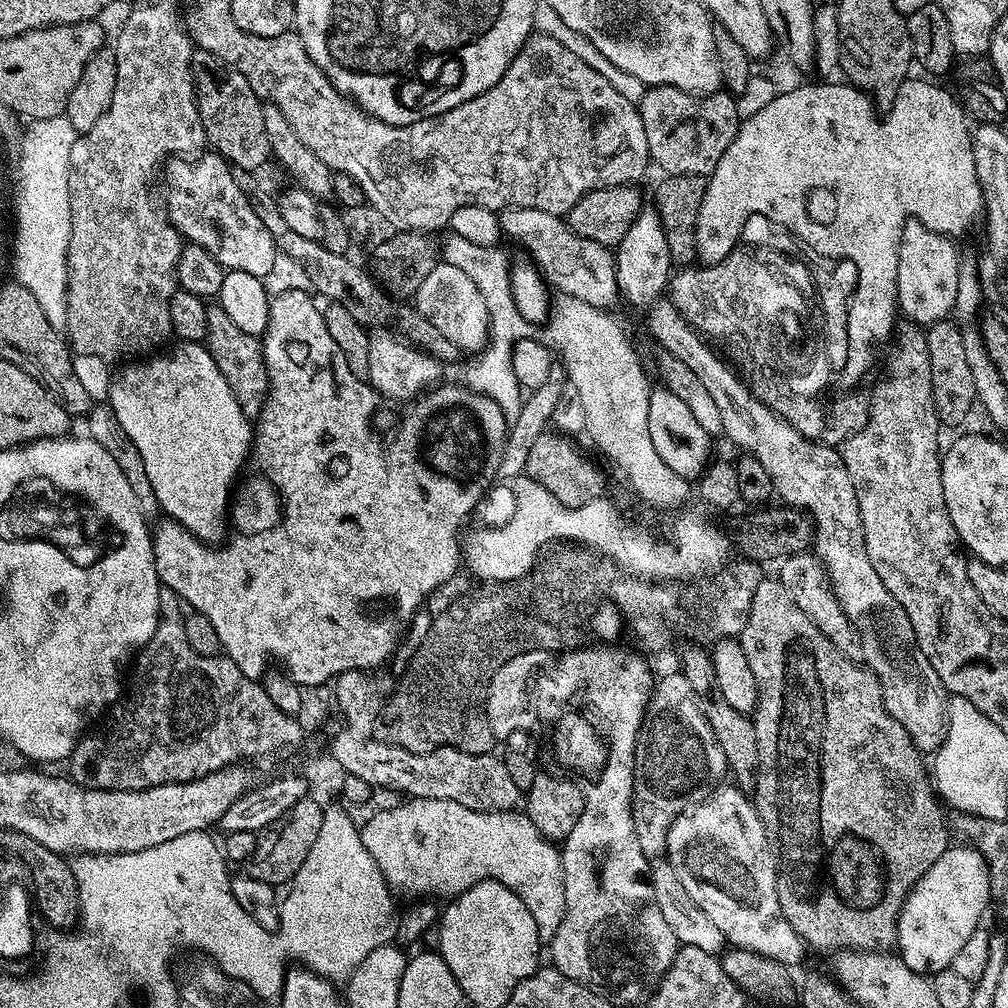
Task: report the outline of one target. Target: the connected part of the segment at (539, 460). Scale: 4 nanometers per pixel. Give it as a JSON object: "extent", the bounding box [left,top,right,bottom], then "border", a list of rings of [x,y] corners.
{"extent":[524,431,605,508],"border":[[[544,431],[535,439],[524,468],[531,480],[546,486],[546,490],[550,490],[550,494],[554,494],[554,498],[558,498],[558,502],[567,508],[581,508],[586,506],[586,502],[594,502],[605,495],[604,476],[599,466],[590,457],[583,456],[576,449],[576,443],[575,439],[559,431]]]}

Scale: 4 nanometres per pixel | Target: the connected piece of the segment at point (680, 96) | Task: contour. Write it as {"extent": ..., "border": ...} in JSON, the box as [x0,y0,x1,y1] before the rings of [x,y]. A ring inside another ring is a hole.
{"extent":[638,84,741,178],"border":[[[657,84],[645,91],[643,99],[638,102],[638,111],[642,118],[642,126],[646,130],[649,157],[661,168],[661,173],[670,176],[694,174],[705,178],[712,175],[712,171],[722,162],[722,154],[726,154],[726,146],[734,142],[741,126],[740,115],[736,109],[736,96],[727,91],[697,94],[683,92],[674,86]]]}

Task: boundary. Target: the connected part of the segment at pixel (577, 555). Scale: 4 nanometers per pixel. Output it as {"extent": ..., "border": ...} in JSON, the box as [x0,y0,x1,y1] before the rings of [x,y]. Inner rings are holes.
{"extent":[373,542,623,755],"border":[[[575,542],[553,543],[522,578],[485,583],[480,586],[484,588],[454,601],[445,612],[438,613],[425,630],[420,649],[409,658],[404,677],[385,699],[373,728],[373,737],[381,744],[411,752],[457,748],[466,754],[489,755],[493,751],[494,737],[486,718],[486,694],[494,674],[498,674],[510,658],[518,658],[518,654],[552,654],[556,636],[564,636],[564,644],[568,644],[572,636],[584,644],[586,638],[580,635],[580,630],[588,632],[590,628],[590,622],[584,616],[591,621],[598,604],[596,591],[597,594],[598,590],[604,593],[608,588],[608,580],[600,580],[600,576],[620,576],[623,571],[621,568],[618,572],[608,572],[615,561],[596,560],[596,556],[592,556],[594,551],[594,548]]]}

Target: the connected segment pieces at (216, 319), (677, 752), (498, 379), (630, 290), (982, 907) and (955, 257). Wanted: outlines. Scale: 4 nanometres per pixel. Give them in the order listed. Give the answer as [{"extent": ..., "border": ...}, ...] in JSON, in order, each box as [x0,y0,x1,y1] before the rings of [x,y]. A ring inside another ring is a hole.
[{"extent":[206,306,268,418],"border":[[[218,306],[208,309],[208,335],[206,347],[218,370],[222,370],[222,378],[226,378],[226,386],[238,398],[238,406],[242,406],[249,418],[259,417],[268,397],[268,370],[264,361],[264,350],[261,341],[255,336],[246,334],[230,319],[230,314]]]},{"extent":[632,670,729,858],"border":[[[675,670],[669,676],[664,676],[655,681],[652,697],[648,703],[648,708],[644,712],[644,721],[640,724],[638,730],[638,738],[636,739],[636,749],[634,750],[634,778],[632,779],[632,817],[636,826],[638,840],[642,846],[642,850],[649,858],[660,858],[665,855],[668,846],[668,831],[677,816],[685,811],[693,802],[699,801],[701,798],[709,795],[721,783],[723,776],[729,775],[728,762],[726,754],[722,754],[722,746],[718,746],[718,738],[714,734],[714,730],[710,726],[708,719],[704,717],[704,709],[702,707],[701,697],[696,695],[696,692],[690,686],[690,682],[686,682],[683,671]]]},{"extent":[442,234,538,426],"border":[[[448,234],[448,237],[443,237],[442,240],[442,260],[450,266],[458,266],[462,274],[470,277],[487,304],[490,341],[488,347],[479,353],[480,360],[476,370],[479,378],[491,388],[487,388],[486,394],[496,402],[511,426],[518,420],[524,401],[523,389],[517,382],[517,375],[514,374],[513,348],[518,341],[535,339],[538,328],[523,318],[514,303],[510,278],[512,260],[501,248],[478,245],[467,238]]]},{"extent":[615,206,674,308],"border":[[[645,206],[640,209],[638,218],[634,218],[634,226],[626,230],[626,238],[615,245],[616,286],[621,297],[624,296],[640,308],[651,305],[661,295],[660,292],[668,284],[668,271],[674,268],[670,246],[666,246],[666,234],[662,230],[662,218],[655,207]]]},{"extent":[895,846,992,978],"border":[[[949,846],[942,858],[922,874],[900,911],[895,947],[900,959],[919,976],[931,978],[952,967],[958,950],[962,950],[970,934],[981,927],[983,920],[980,919],[992,900],[992,879],[987,862],[977,848],[960,847],[964,848]]]},{"extent":[896,219,962,326],"border":[[[910,219],[902,230],[896,275],[896,306],[905,321],[927,326],[953,315],[958,298],[958,274],[962,257],[949,237]]]}]

